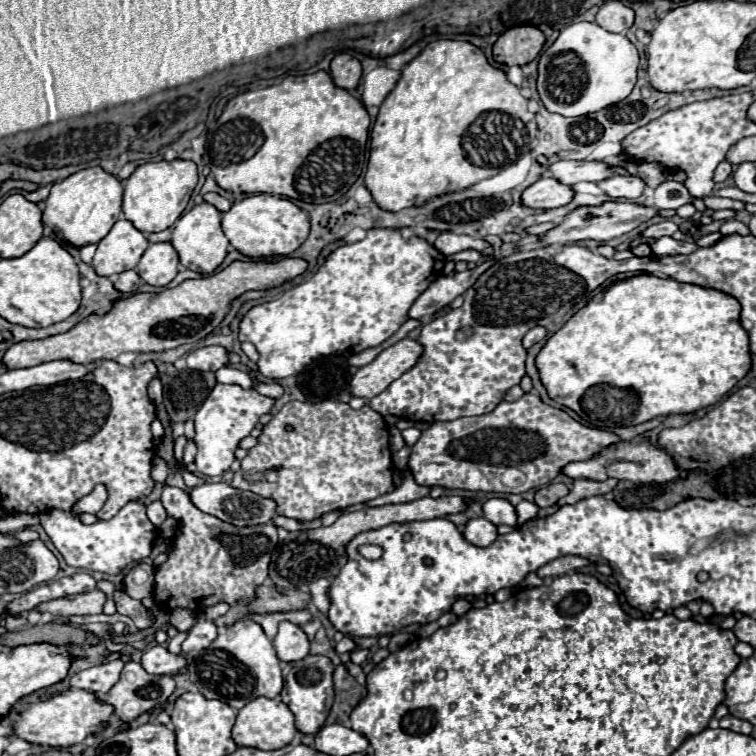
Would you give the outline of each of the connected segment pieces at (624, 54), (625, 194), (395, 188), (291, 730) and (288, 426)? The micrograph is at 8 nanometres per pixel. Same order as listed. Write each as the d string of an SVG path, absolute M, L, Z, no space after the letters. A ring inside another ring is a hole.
M577 22L563 28L557 40L545 48L537 64L537 90L549 112L561 116L585 116L625 100L637 82L639 54L623 34L613 34L595 22Z
M613 174L613 178L605 178L601 182L597 182L597 186L611 198L639 198L645 192L645 182L637 176L619 176Z
M435 40L401 70L397 86L379 108L371 132L365 186L373 194L373 200L389 212L425 204L449 190L469 188L471 184L499 174L499 168L493 168L491 172L491 166L495 164L489 162L519 158L519 144L531 144L535 136L535 116L529 112L527 100L521 96L519 88L507 80L503 70L493 68L485 54L469 42Z
M255 698L247 702L237 712L237 722L233 726L233 740L237 742L237 746L253 746L259 750L277 750L281 746L291 744L295 736L297 728L293 712L279 698Z
M337 400L323 402L287 402L257 436L257 444L241 460L241 468L235 472L233 488L251 490L259 496L273 498L277 502L277 514L295 518L301 522L321 518L331 510L343 510L351 504L377 498L393 492L393 460L389 450L389 428L381 414L371 406L353 410L349 404Z

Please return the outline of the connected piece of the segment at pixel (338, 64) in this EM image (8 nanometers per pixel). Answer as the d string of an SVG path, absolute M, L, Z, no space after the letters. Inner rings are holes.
M339 52L331 60L331 78L339 88L345 90L355 90L359 80L361 80L361 64L357 58Z

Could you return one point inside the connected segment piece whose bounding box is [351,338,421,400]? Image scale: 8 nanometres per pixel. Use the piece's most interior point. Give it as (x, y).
(370, 380)

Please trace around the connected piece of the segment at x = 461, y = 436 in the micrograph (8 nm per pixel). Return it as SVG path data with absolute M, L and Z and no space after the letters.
M525 394L515 402L501 402L493 412L457 418L451 422L433 422L427 430L421 432L421 438L415 442L409 454L409 470L417 484L423 486L443 486L443 488L461 488L471 492L501 492L501 494L523 494L531 488L547 486L565 464L575 460L589 460L601 448L619 442L613 432L589 428L573 420L565 410L547 406L537 394Z

